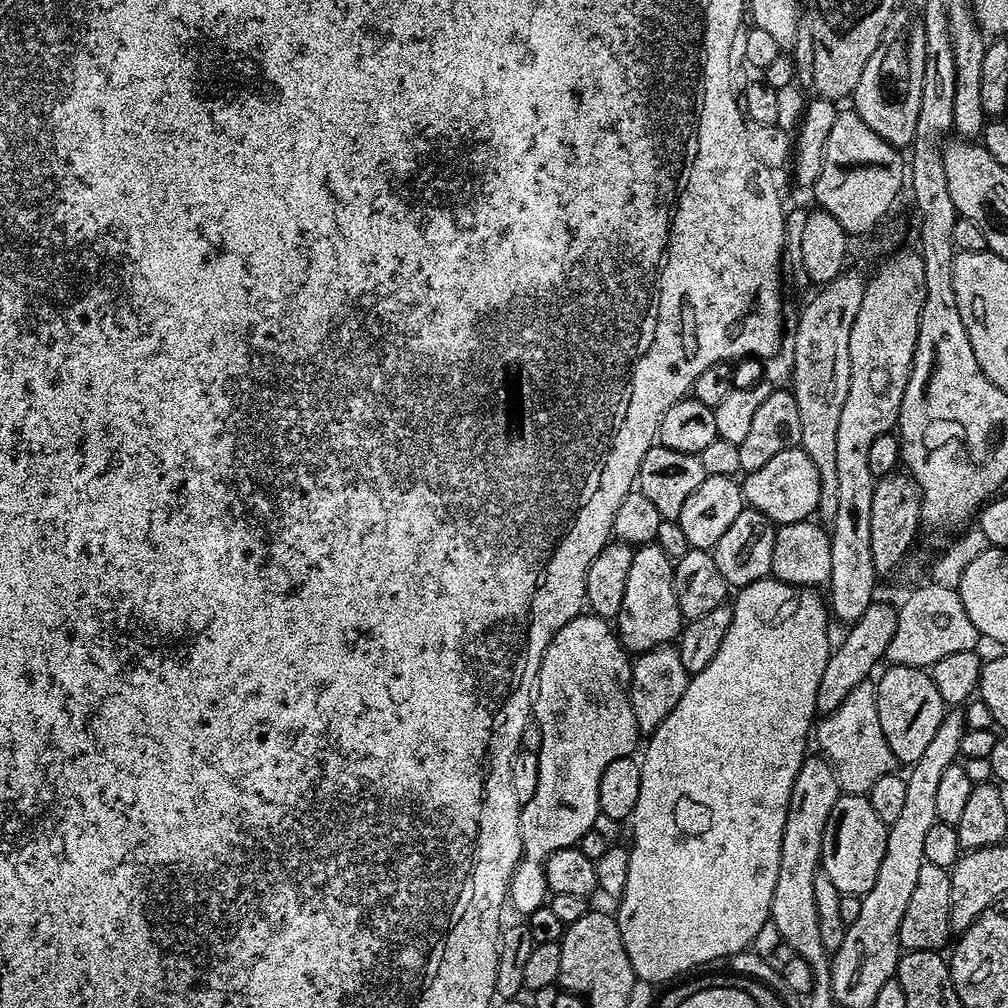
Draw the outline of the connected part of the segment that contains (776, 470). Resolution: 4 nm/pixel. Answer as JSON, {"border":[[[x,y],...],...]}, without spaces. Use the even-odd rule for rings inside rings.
{"border":[[[800,446],[782,450],[782,454],[770,458],[766,466],[758,466],[758,470],[747,473],[743,479],[745,505],[766,514],[766,518],[770,518],[777,526],[807,520],[817,511],[818,469],[810,460],[809,454],[806,454]]]}

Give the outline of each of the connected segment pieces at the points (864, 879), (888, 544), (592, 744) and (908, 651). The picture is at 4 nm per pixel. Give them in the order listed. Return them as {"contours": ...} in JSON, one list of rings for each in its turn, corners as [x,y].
{"contours":[[[[841,795],[826,822],[820,862],[822,870],[834,882],[841,896],[864,897],[878,878],[878,866],[882,866],[882,854],[886,854],[888,825],[874,814],[867,795]]],[[[900,470],[890,476],[879,477],[870,509],[870,554],[874,557],[877,577],[890,575],[907,558],[919,528],[922,528],[920,488],[915,480]]],[[[591,614],[575,616],[573,620],[566,622],[566,626],[562,626],[562,630],[558,630],[558,634],[554,634],[554,638],[546,646],[546,654],[540,663],[540,672],[536,676],[536,687],[534,689],[534,723],[542,730],[542,746],[538,753],[538,790],[534,790],[534,798],[530,798],[530,802],[523,804],[520,809],[520,837],[522,838],[522,850],[524,852],[520,856],[520,861],[514,870],[512,881],[508,887],[508,900],[510,901],[511,907],[513,904],[521,914],[527,914],[536,908],[545,907],[546,897],[549,895],[549,891],[546,874],[544,873],[544,864],[550,858],[550,854],[554,854],[563,848],[579,845],[582,834],[593,831],[595,824],[592,823],[598,820],[600,816],[598,782],[602,778],[602,770],[606,770],[606,766],[610,766],[610,762],[614,762],[614,758],[632,756],[635,753],[636,739],[641,739],[642,734],[636,729],[636,719],[634,718],[632,703],[628,697],[628,689],[623,683],[620,685],[620,680],[627,681],[629,676],[629,653],[622,647],[615,627],[601,616]]],[[[926,582],[905,598],[904,605],[899,605],[898,611],[898,630],[894,630],[894,638],[890,638],[886,657],[889,665],[905,664],[928,670],[934,662],[938,662],[938,658],[946,658],[946,654],[959,654],[961,650],[973,650],[977,647],[976,643],[981,643],[981,634],[972,625],[957,589],[946,589],[945,586]]]]}

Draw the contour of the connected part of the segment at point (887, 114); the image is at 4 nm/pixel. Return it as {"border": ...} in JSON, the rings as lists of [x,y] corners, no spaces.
{"border":[[[908,10],[893,11],[878,50],[870,54],[862,78],[850,97],[851,107],[886,142],[911,145],[918,126],[918,106],[922,106],[922,74],[926,74],[926,34],[919,15]]]}

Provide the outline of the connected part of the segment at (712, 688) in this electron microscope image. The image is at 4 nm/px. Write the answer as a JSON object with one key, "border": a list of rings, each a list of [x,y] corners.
{"border":[[[765,578],[765,579],[763,579],[763,580],[759,580],[759,581],[758,581],[758,582],[754,582],[754,583],[753,583],[753,584],[747,584],[747,586],[745,586],[745,587],[744,587],[744,588],[742,588],[742,589],[739,589],[739,591],[737,591],[737,592],[736,592],[736,593],[735,593],[735,596],[736,596],[736,600],[735,600],[735,596],[734,596],[734,599],[733,599],[733,600],[732,600],[732,601],[731,601],[731,605],[732,605],[732,621],[731,621],[731,622],[730,622],[730,630],[726,630],[726,638],[722,638],[722,646],[718,646],[718,654],[714,654],[714,659],[713,659],[713,660],[712,660],[712,661],[711,661],[711,662],[710,662],[710,666],[706,666],[706,670],[702,670],[702,671],[701,671],[701,672],[697,672],[697,673],[695,673],[695,675],[693,675],[693,676],[692,676],[692,677],[691,677],[691,679],[689,679],[689,682],[688,682],[688,685],[687,685],[687,686],[686,686],[686,694],[682,694],[682,698],[681,698],[681,699],[680,699],[680,701],[679,701],[679,702],[678,702],[678,706],[674,706],[674,710],[670,710],[670,714],[669,714],[669,715],[668,715],[668,717],[666,717],[666,719],[665,719],[665,720],[663,720],[663,722],[661,722],[661,724],[659,724],[659,725],[658,725],[658,727],[656,727],[656,731],[655,731],[655,732],[653,732],[653,733],[651,733],[651,735],[649,735],[649,736],[648,736],[648,737],[647,737],[647,740],[648,740],[648,749],[646,749],[646,750],[645,750],[645,752],[644,752],[644,756],[643,756],[643,755],[642,755],[642,759],[641,759],[641,760],[640,760],[640,773],[641,773],[641,774],[642,774],[642,790],[638,790],[638,806],[634,806],[634,810],[633,810],[633,811],[632,811],[632,815],[631,815],[631,817],[630,817],[630,825],[631,825],[631,824],[632,824],[632,836],[633,836],[633,840],[632,840],[632,844],[631,844],[631,843],[630,843],[630,874],[626,874],[626,890],[625,890],[625,891],[624,891],[624,892],[623,892],[623,894],[621,894],[621,895],[620,895],[620,897],[619,897],[619,898],[618,898],[618,904],[620,904],[620,909],[618,909],[618,910],[616,910],[616,909],[615,909],[615,912],[614,912],[614,915],[615,915],[615,918],[616,918],[616,925],[617,925],[617,926],[618,926],[618,930],[619,930],[619,931],[620,931],[620,933],[621,933],[621,934],[622,934],[622,946],[626,946],[626,954],[627,954],[627,955],[628,955],[628,957],[629,957],[629,958],[630,958],[630,966],[631,966],[631,967],[632,967],[632,969],[634,969],[634,971],[636,971],[636,979],[637,979],[637,980],[647,980],[647,981],[648,981],[648,983],[649,983],[649,984],[651,984],[651,985],[653,985],[653,986],[659,986],[659,984],[660,984],[660,983],[662,983],[662,982],[663,982],[663,980],[672,980],[672,979],[674,979],[674,978],[675,978],[675,976],[680,976],[680,975],[682,975],[682,974],[683,974],[683,972],[688,972],[688,971],[690,971],[690,970],[691,970],[691,968],[696,968],[696,967],[698,967],[698,966],[699,966],[699,964],[708,964],[708,963],[710,963],[710,962],[711,962],[711,960],[720,960],[720,959],[721,959],[721,960],[720,960],[720,961],[723,961],[723,960],[724,960],[724,959],[725,959],[725,958],[727,958],[727,957],[730,957],[730,956],[733,956],[733,955],[734,955],[734,953],[735,953],[735,952],[742,952],[742,951],[745,951],[745,949],[747,949],[747,948],[748,948],[748,947],[749,947],[749,945],[751,945],[751,942],[752,942],[752,940],[753,940],[753,938],[755,938],[755,936],[756,936],[756,935],[757,935],[757,934],[758,934],[758,929],[760,929],[760,928],[761,928],[761,927],[762,927],[762,925],[764,925],[764,924],[765,924],[765,923],[766,923],[766,922],[767,922],[767,921],[768,921],[768,920],[769,920],[769,919],[770,919],[770,913],[771,913],[771,911],[772,911],[772,899],[773,899],[773,898],[774,898],[774,882],[778,882],[778,862],[779,862],[779,861],[780,861],[780,855],[781,855],[781,854],[782,854],[782,830],[786,830],[786,810],[787,810],[787,809],[788,809],[788,807],[789,807],[789,806],[790,806],[790,790],[794,790],[794,778],[798,778],[798,770],[799,770],[799,769],[800,769],[800,767],[801,767],[801,766],[802,766],[802,762],[803,762],[803,761],[804,761],[804,760],[805,760],[805,758],[806,758],[806,757],[807,757],[807,756],[808,756],[808,755],[809,755],[809,752],[810,752],[810,749],[808,749],[808,740],[809,740],[809,744],[810,744],[810,737],[811,737],[811,736],[812,736],[812,735],[813,735],[813,732],[814,732],[814,721],[815,721],[815,720],[816,720],[816,719],[817,719],[817,716],[818,716],[818,713],[817,713],[817,711],[816,711],[816,699],[817,699],[817,698],[818,698],[818,682],[822,682],[822,670],[826,670],[826,662],[827,662],[827,661],[828,661],[828,658],[829,658],[829,655],[830,655],[830,643],[829,643],[829,644],[828,644],[828,620],[829,620],[829,621],[830,621],[830,608],[829,608],[829,605],[828,605],[828,604],[827,604],[827,603],[826,603],[826,600],[825,600],[825,597],[824,597],[824,596],[823,596],[823,595],[821,595],[821,593],[820,593],[820,596],[821,596],[821,597],[820,597],[820,596],[819,596],[819,594],[818,594],[818,593],[819,593],[819,591],[817,591],[817,589],[816,589],[816,588],[803,588],[803,587],[802,587],[802,586],[798,586],[798,585],[797,585],[797,584],[787,584],[787,583],[786,583],[786,582],[782,582],[782,581],[781,581],[781,580],[778,580],[778,579],[775,579],[775,578]]]}

